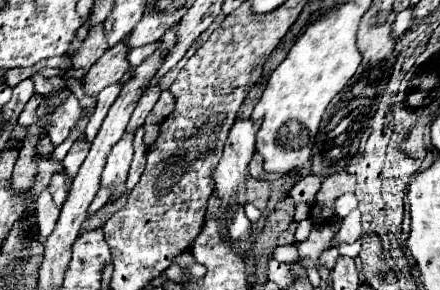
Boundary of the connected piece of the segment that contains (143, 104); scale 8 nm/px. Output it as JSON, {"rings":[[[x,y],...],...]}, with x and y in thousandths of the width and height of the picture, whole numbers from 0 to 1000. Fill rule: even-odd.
{"rings":[[[359,297],[341,303],[332,324],[323,324],[323,338],[314,345],[314,359],[309,359],[305,386],[300,386],[300,407],[295,407],[291,434],[286,434],[286,462],[300,462],[314,434],[323,434],[323,428],[327,428],[327,414],[332,414],[336,386],[345,379],[350,352],[359,345],[359,324],[364,324],[364,303],[359,303]]]}

